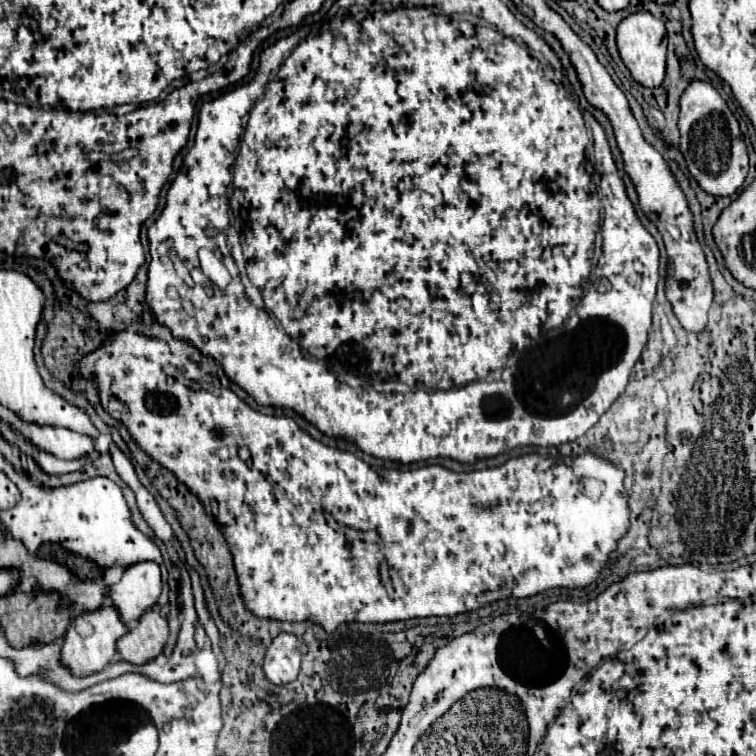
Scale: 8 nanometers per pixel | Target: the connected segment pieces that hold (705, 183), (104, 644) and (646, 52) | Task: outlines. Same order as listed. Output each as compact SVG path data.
M691 81L689 89L685 89L685 93L681 95L679 131L681 153L697 185L709 195L733 195L747 177L747 147L739 131L737 119L733 117L721 95L709 83Z
M101 607L91 613L79 613L73 625L75 629L69 623L69 629L65 635L65 643L61 649L61 663L77 677L85 677L85 675L93 675L101 671L117 653L117 645L115 645L117 639L127 633L127 627L121 623L115 607Z
M633 13L625 17L617 27L617 49L631 71L633 79L643 87L659 87L665 77L665 55L667 55L667 41L665 41L665 23L653 17L651 13Z

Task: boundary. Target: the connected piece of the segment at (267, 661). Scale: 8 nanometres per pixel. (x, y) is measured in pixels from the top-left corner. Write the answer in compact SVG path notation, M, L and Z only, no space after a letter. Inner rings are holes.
M279 633L263 659L263 673L273 685L287 685L297 679L301 653L297 651L297 637L291 633Z

